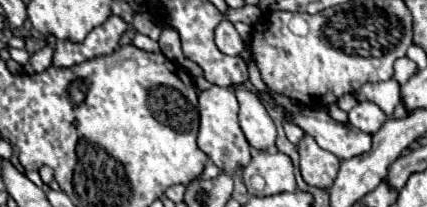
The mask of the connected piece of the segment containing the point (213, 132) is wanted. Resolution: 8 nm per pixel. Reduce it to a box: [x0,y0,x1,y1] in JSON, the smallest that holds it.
[199,86,251,172]

